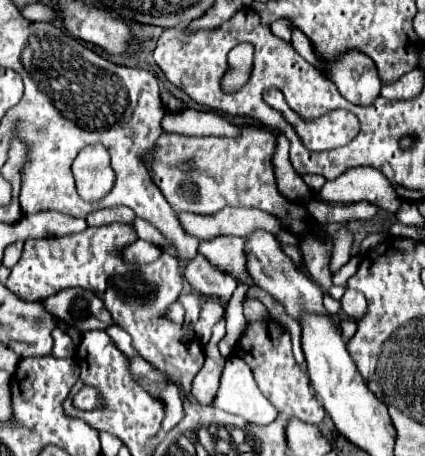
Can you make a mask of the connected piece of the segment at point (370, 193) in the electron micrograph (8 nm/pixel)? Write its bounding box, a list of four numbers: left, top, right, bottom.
[317,167,401,211]

